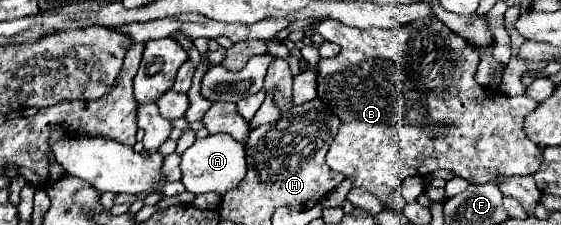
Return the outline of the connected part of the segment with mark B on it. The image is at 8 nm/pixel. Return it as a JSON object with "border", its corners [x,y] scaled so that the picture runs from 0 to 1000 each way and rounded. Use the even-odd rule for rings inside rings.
{"border":[[[766,84],[766,102],[756,102],[756,111],[745,111],[745,102],[731,102],[724,120],[713,120],[713,129],[702,129],[702,138],[688,138],[688,129],[660,124],[656,133],[642,133],[638,124],[620,120],[599,89],[576,89],[572,93],[554,151],[574,156],[574,173],[581,182],[592,182],[599,200],[606,200],[606,236],[595,244],[595,253],[570,253],[567,280],[563,280],[563,316],[567,316],[567,431],[585,458],[592,476],[592,502],[606,529],[606,582],[602,600],[595,609],[588,662],[585,662],[585,689],[581,689],[581,733],[599,760],[599,769],[610,769],[617,796],[627,796],[627,831],[645,831],[652,840],[656,858],[663,858],[667,876],[677,884],[681,920],[692,929],[695,902],[699,902],[699,858],[706,849],[706,831],[713,822],[713,804],[720,787],[731,787],[731,778],[766,778],[774,769],[777,751],[799,751],[820,787],[831,787],[838,813],[866,813],[866,804],[877,804],[881,778],[945,778],[948,760],[959,760],[959,724],[966,716],[966,662],[948,636],[934,582],[930,582],[930,529],[952,493],[952,476],[959,467],[955,449],[941,440],[941,431],[930,431],[930,449],[881,449],[877,413],[870,396],[859,396],[848,360],[845,360],[845,324],[848,324],[848,298],[856,280],[852,244],[845,244],[834,209],[831,209],[831,173],[816,164],[813,147],[806,147],[795,111],[788,102],[774,102],[774,84]],[[742,173],[742,236],[724,236],[727,227],[727,200],[731,182]]]}

